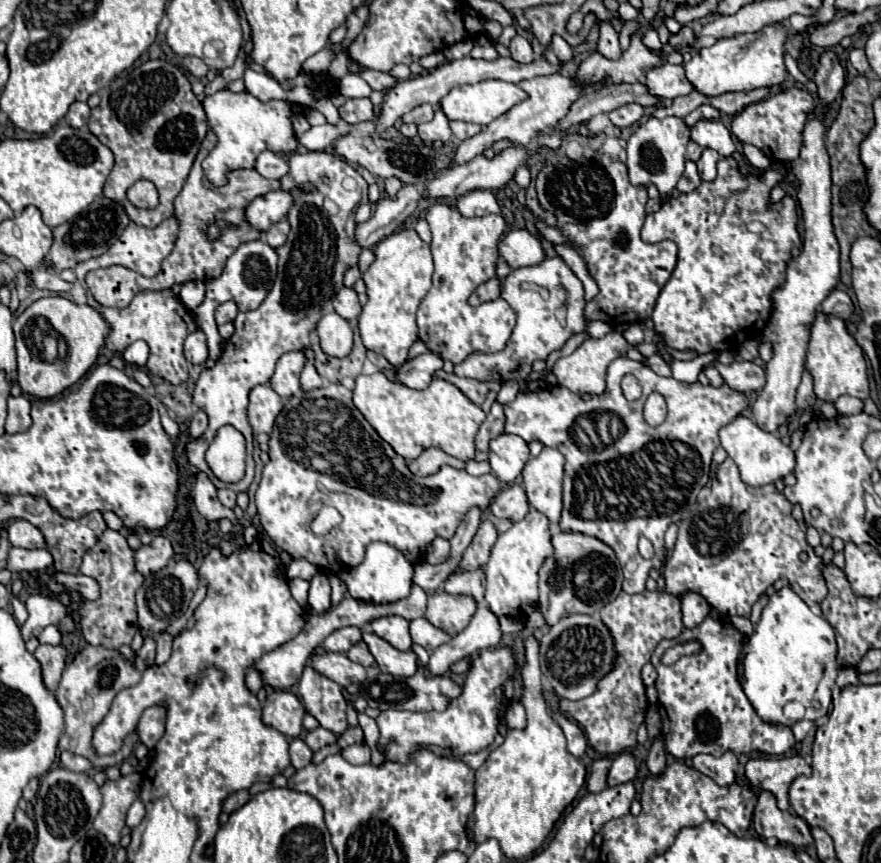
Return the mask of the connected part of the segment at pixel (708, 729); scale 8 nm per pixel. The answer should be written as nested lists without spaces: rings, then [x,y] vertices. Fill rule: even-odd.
[[[706,617],[698,627],[694,627],[694,629],[684,629],[682,631],[682,635],[680,637],[676,637],[676,639],[666,639],[666,641],[662,641],[658,647],[656,647],[656,651],[654,651],[654,655],[652,655],[652,665],[656,667],[656,671],[658,671],[658,679],[656,679],[656,689],[658,689],[658,712],[659,714],[664,715],[663,717],[663,726],[661,733],[664,735],[664,743],[666,743],[666,751],[670,753],[670,755],[674,755],[674,757],[678,757],[678,759],[692,759],[692,757],[696,757],[698,753],[708,753],[708,755],[714,755],[714,757],[720,757],[722,753],[726,753],[726,751],[734,751],[734,753],[752,753],[752,751],[758,751],[758,753],[766,753],[766,755],[784,755],[784,753],[788,753],[790,749],[792,749],[792,745],[796,743],[794,741],[794,735],[792,735],[792,731],[790,731],[790,727],[782,727],[782,725],[770,725],[770,723],[764,723],[758,715],[756,715],[756,711],[754,711],[754,707],[750,705],[750,701],[748,701],[748,697],[744,695],[744,691],[742,691],[742,685],[740,685],[740,681],[738,681],[738,657],[740,657],[740,649],[742,649],[742,633],[738,631],[738,629],[734,629],[730,623],[722,623],[722,621],[714,621],[712,617]],[[680,637],[686,637],[686,639],[682,639],[684,643],[686,641],[698,641],[700,645],[702,645],[702,651],[698,651],[698,653],[694,653],[694,655],[686,655],[686,657],[680,657],[674,665],[662,665],[660,663],[660,657],[662,657],[662,653],[666,651],[666,649],[670,649],[670,647],[674,647],[674,645],[678,645],[678,643],[682,643],[680,641]]]

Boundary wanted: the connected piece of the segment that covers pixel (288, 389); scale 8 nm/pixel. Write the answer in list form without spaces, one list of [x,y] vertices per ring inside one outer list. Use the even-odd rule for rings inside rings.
[[[290,351],[284,353],[276,361],[276,371],[270,379],[270,387],[280,397],[290,397],[300,391],[300,373],[306,365],[306,355],[302,351]]]

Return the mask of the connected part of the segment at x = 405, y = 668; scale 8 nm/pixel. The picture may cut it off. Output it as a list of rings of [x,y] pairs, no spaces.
[[[370,631],[362,633],[362,639],[370,647],[374,659],[380,665],[380,671],[392,673],[392,675],[414,675],[416,673],[416,653],[410,651],[398,651],[384,639],[376,637]]]

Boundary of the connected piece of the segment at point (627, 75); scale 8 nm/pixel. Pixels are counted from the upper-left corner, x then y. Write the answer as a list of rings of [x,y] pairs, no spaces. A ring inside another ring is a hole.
[[[634,35],[630,47],[616,61],[610,61],[610,59],[602,57],[600,53],[594,53],[588,59],[584,59],[582,65],[578,67],[576,79],[580,79],[582,83],[588,83],[588,85],[600,83],[600,81],[636,83],[636,81],[644,79],[646,69],[650,69],[658,63],[660,63],[660,53],[648,51],[642,45],[640,35]]]

